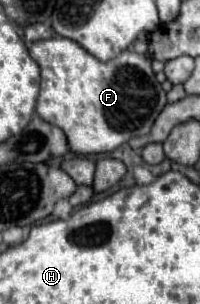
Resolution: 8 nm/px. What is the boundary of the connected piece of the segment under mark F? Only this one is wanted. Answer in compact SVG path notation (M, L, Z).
M61 36L33 42L29 54L41 66L41 92L37 98L37 114L45 122L59 126L65 132L69 148L75 154L87 156L113 152L121 144L129 142L133 136L145 136L167 104L165 90L155 80L155 72L151 70L151 58L145 54L125 50L109 62L101 62L95 56L91 56L85 48L81 48L77 42Z

